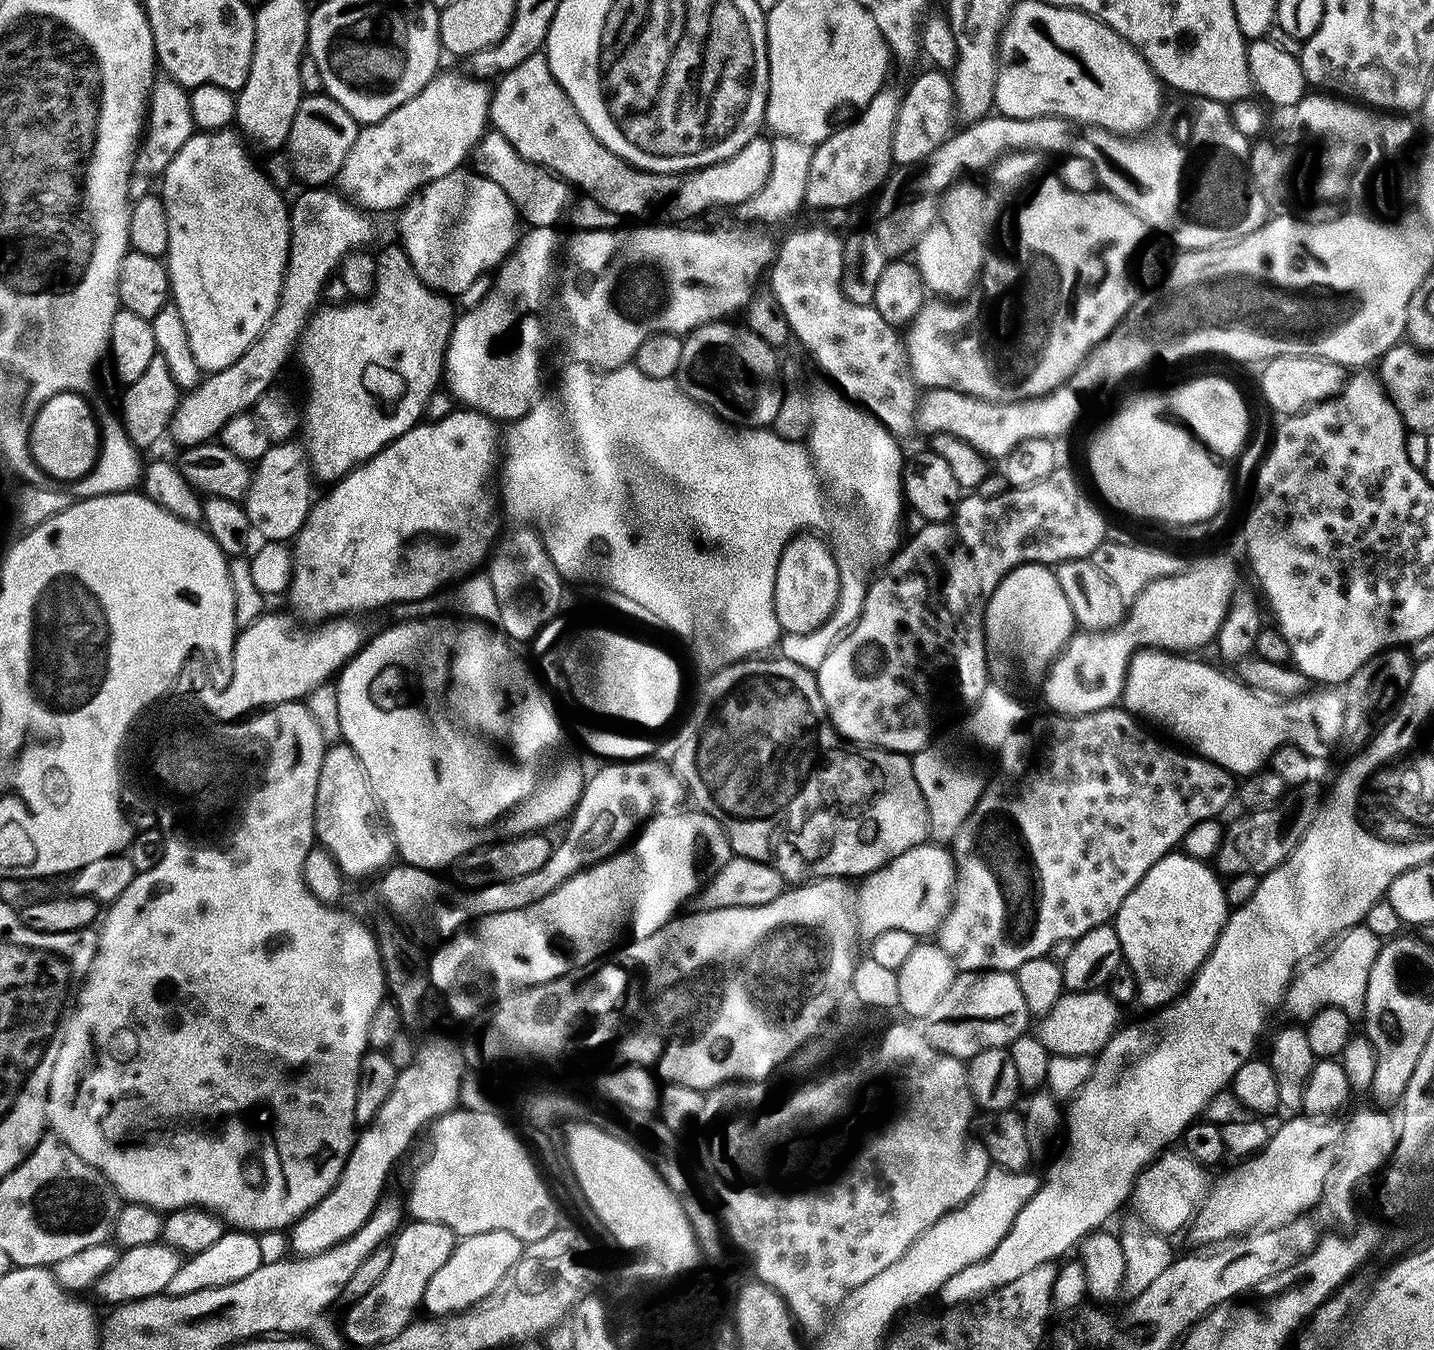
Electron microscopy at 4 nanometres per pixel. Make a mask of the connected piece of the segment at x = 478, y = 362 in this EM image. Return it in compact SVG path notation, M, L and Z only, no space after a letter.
M529 227L527 231L525 236L523 233L519 237L512 255L495 273L496 285L485 294L484 301L465 316L455 317L448 352L444 355L443 379L447 391L457 401L460 399L465 409L491 416L497 422L521 420L545 395L546 385L540 380L540 352L544 352L544 348L556 348L556 336L552 336L556 324L548 324L548 308L544 308L544 284L548 284L548 252L552 252L552 236L548 236L548 228Z

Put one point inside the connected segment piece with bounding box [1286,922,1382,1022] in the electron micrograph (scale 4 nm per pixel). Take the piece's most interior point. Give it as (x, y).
(1338, 980)

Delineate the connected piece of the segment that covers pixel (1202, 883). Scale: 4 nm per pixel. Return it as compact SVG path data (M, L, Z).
M1180 851L1167 852L1161 860L1154 862L1154 866L1146 870L1142 882L1138 882L1138 886L1134 886L1130 894L1126 894L1114 917L1114 927L1122 942L1125 961L1137 981L1140 981L1143 995L1180 995L1209 956L1230 915L1230 905L1222 880L1220 882L1207 868L1209 865L1205 861Z

